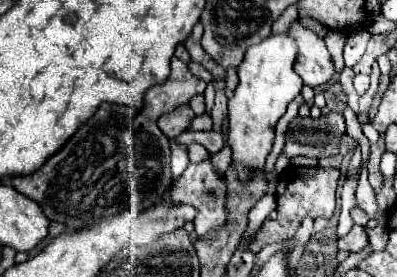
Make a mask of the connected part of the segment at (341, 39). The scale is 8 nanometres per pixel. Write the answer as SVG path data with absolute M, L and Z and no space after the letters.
M329 30L327 36L325 36L325 44L327 44L327 50L331 52L335 72L343 72L343 68L345 68L345 64L343 64L343 44L345 44L345 40L347 38L343 34L333 34L333 30Z

